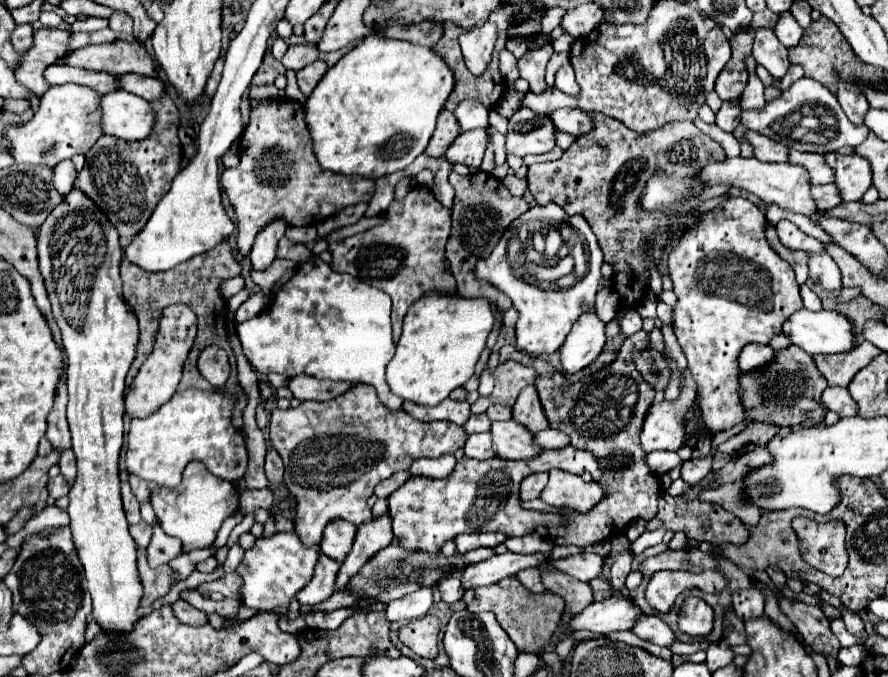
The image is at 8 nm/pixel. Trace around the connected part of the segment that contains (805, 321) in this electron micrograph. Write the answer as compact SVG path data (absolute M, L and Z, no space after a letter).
M800 309L792 313L784 323L782 323L782 333L800 349L804 349L808 355L816 353L844 353L854 347L854 333L852 333L852 323L846 319L846 315L834 313L834 311L808 311Z

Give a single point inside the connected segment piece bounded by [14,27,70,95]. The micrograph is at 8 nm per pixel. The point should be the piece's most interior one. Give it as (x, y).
(47, 44)

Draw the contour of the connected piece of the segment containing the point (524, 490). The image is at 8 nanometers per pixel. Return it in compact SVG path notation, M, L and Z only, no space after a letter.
M532 473L528 475L522 485L520 485L520 499L522 501L530 501L530 499L538 499L542 489L548 483L548 473Z

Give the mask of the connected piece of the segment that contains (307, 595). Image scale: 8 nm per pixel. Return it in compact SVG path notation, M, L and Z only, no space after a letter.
M320 553L312 581L296 597L300 605L316 605L316 603L326 601L334 593L334 579L336 579L338 569L340 569L338 561Z

